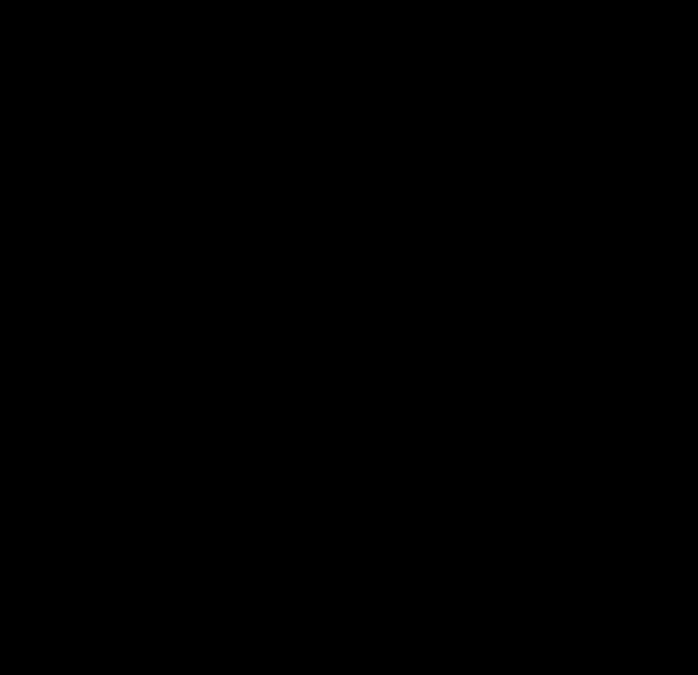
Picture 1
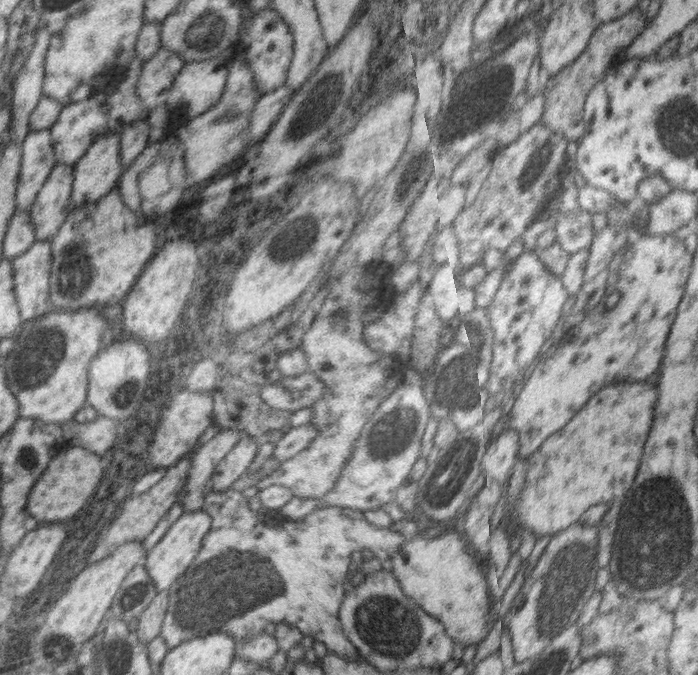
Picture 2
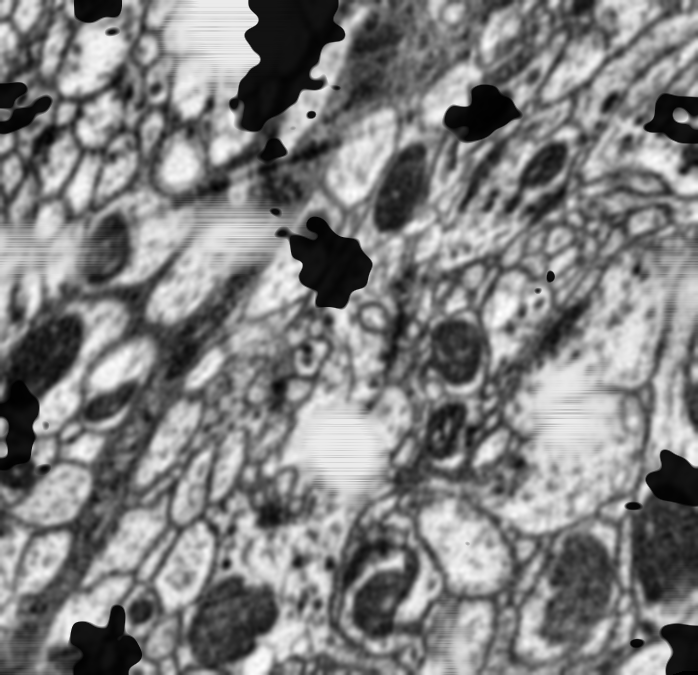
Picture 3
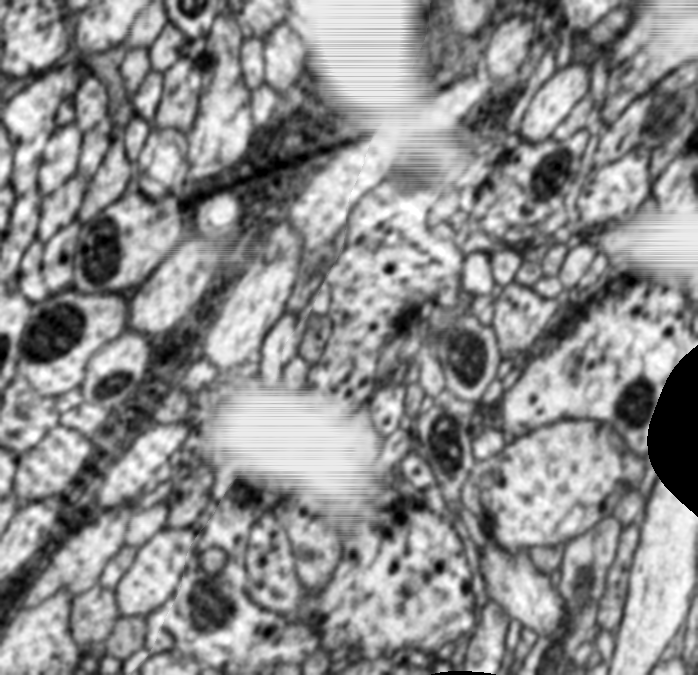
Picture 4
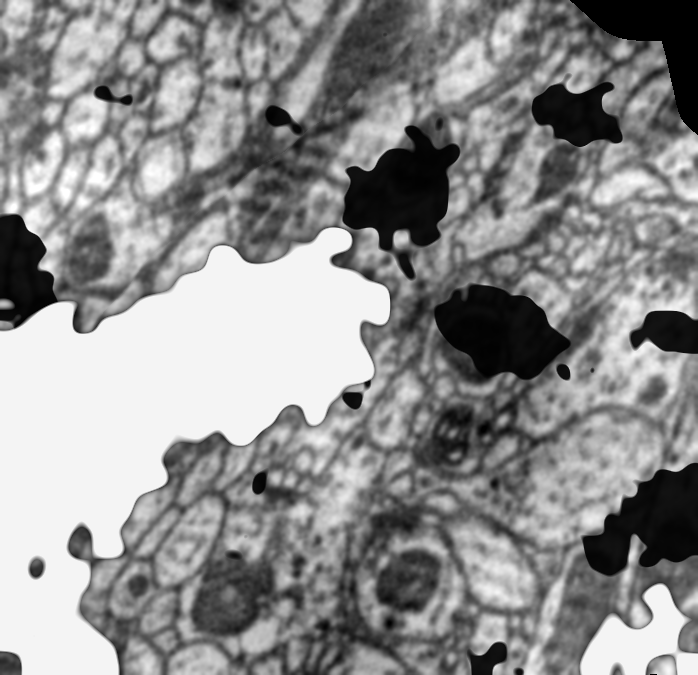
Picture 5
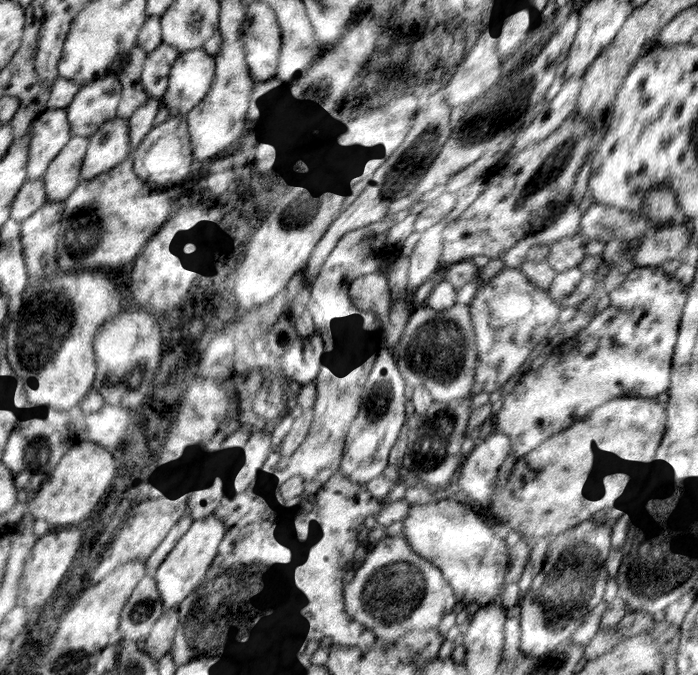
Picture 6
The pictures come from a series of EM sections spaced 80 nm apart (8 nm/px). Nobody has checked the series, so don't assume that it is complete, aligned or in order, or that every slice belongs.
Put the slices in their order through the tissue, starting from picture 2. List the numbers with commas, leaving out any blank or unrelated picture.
2, 6, 3, 5, 4

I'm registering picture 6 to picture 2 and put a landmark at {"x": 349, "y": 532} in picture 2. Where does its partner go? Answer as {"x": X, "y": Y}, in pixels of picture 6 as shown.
{"x": 352, "y": 510}

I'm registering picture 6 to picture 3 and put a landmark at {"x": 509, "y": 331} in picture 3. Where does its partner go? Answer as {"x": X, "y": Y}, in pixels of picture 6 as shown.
{"x": 505, "y": 338}

